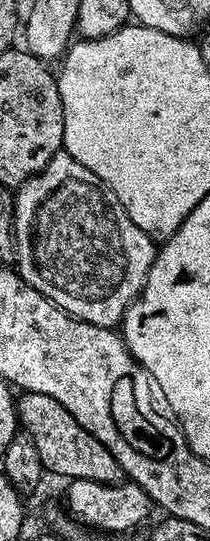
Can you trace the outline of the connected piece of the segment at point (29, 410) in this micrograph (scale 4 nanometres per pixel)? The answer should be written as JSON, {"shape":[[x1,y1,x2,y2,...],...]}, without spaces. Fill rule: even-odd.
{"shape":[[23,392,18,397,19,422,22,431,29,434,33,446,37,446,37,454,41,454,41,462,48,473,56,472,59,476,67,476,68,481,92,480,102,484,118,484,124,479,121,466,57,398,49,398,49,394]]}

